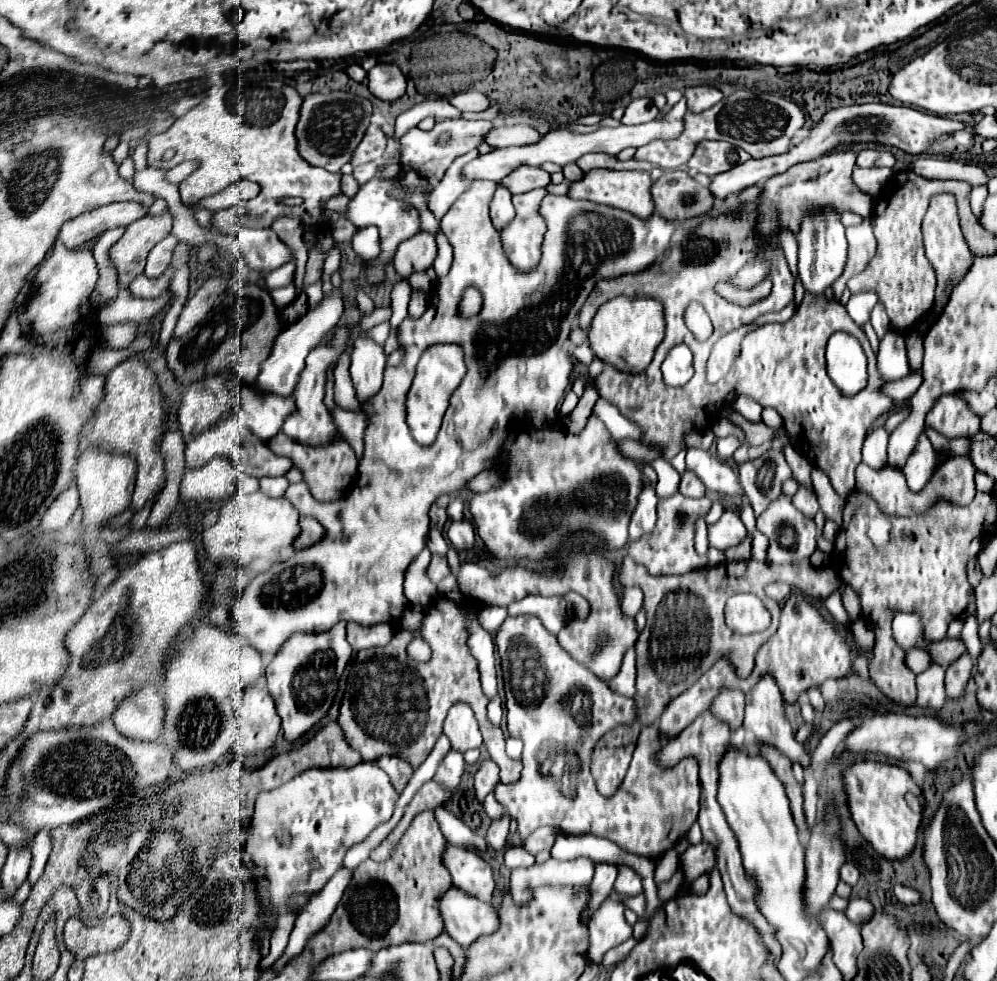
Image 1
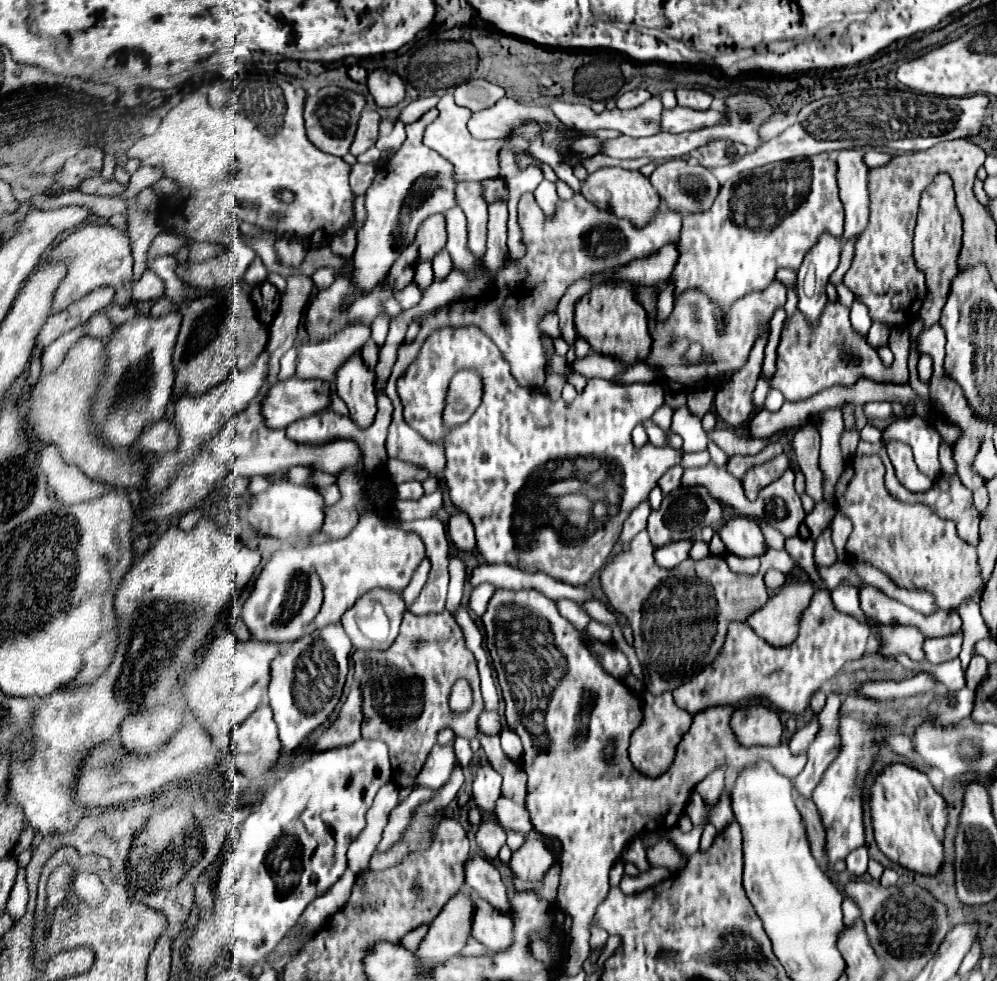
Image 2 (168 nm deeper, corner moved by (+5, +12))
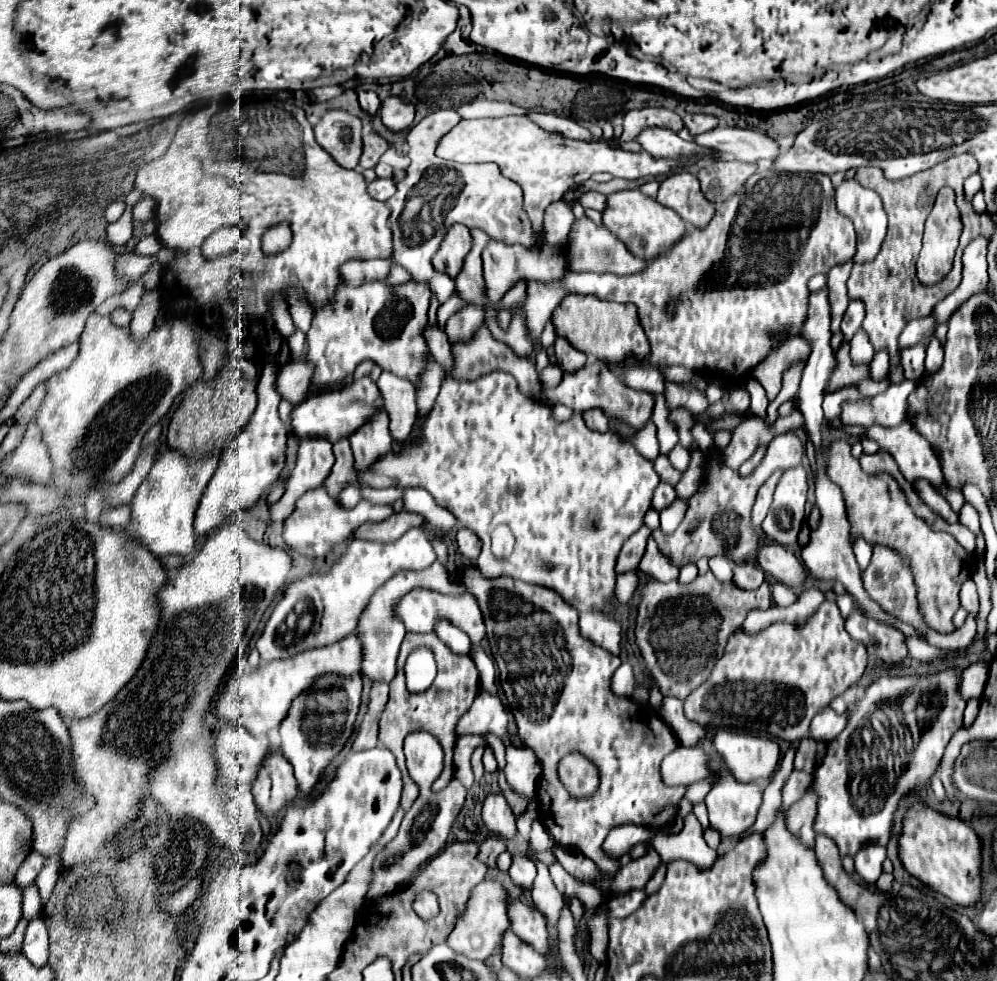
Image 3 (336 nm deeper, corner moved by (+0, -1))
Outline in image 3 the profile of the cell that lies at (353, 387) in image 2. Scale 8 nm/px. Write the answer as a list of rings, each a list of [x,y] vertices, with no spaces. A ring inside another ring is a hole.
[[[379,411],[369,417],[361,427],[357,427],[349,435],[349,443],[355,455],[355,469],[367,469],[377,457],[391,451],[391,435],[389,435],[389,417]]]

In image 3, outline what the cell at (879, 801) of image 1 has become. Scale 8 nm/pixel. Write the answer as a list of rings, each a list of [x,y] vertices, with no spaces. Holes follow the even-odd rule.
[[[927,805],[909,807],[899,835],[899,861],[905,871],[957,905],[973,905],[981,895],[981,843],[975,831],[957,817],[947,817]]]

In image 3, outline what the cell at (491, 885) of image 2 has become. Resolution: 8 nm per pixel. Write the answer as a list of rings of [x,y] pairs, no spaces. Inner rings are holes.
[[[513,897],[507,899],[507,909],[509,909],[507,917],[511,923],[509,925],[511,931],[517,937],[521,937],[525,943],[533,945],[533,949],[537,949],[539,953],[545,955],[547,953],[545,917],[537,909],[533,909],[533,907],[529,907],[529,905],[521,903],[519,899],[513,899]]]

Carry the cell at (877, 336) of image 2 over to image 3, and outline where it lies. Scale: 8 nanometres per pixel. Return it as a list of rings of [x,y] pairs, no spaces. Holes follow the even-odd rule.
[[[885,349],[877,351],[871,361],[871,379],[883,379],[889,371],[889,353]]]

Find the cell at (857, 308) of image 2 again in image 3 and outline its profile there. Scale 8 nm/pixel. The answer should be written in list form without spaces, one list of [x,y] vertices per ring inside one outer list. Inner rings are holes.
[[[859,329],[851,339],[851,359],[853,363],[869,363],[873,359],[873,345],[863,329]]]

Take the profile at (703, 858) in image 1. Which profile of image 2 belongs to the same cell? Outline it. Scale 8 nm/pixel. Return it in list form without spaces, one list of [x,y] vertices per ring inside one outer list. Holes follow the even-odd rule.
[[[662,840],[656,846],[648,848],[646,858],[648,858],[650,866],[654,866],[654,868],[656,866],[666,866],[666,868],[670,868],[670,872],[678,872],[686,864],[686,858],[680,856],[674,850],[674,846],[670,842],[666,842],[666,840]]]

